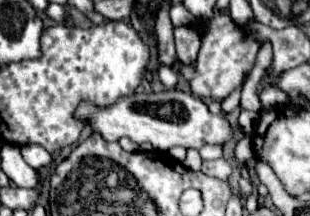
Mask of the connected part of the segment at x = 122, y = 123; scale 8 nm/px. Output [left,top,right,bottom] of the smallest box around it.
[76,89,232,151]

